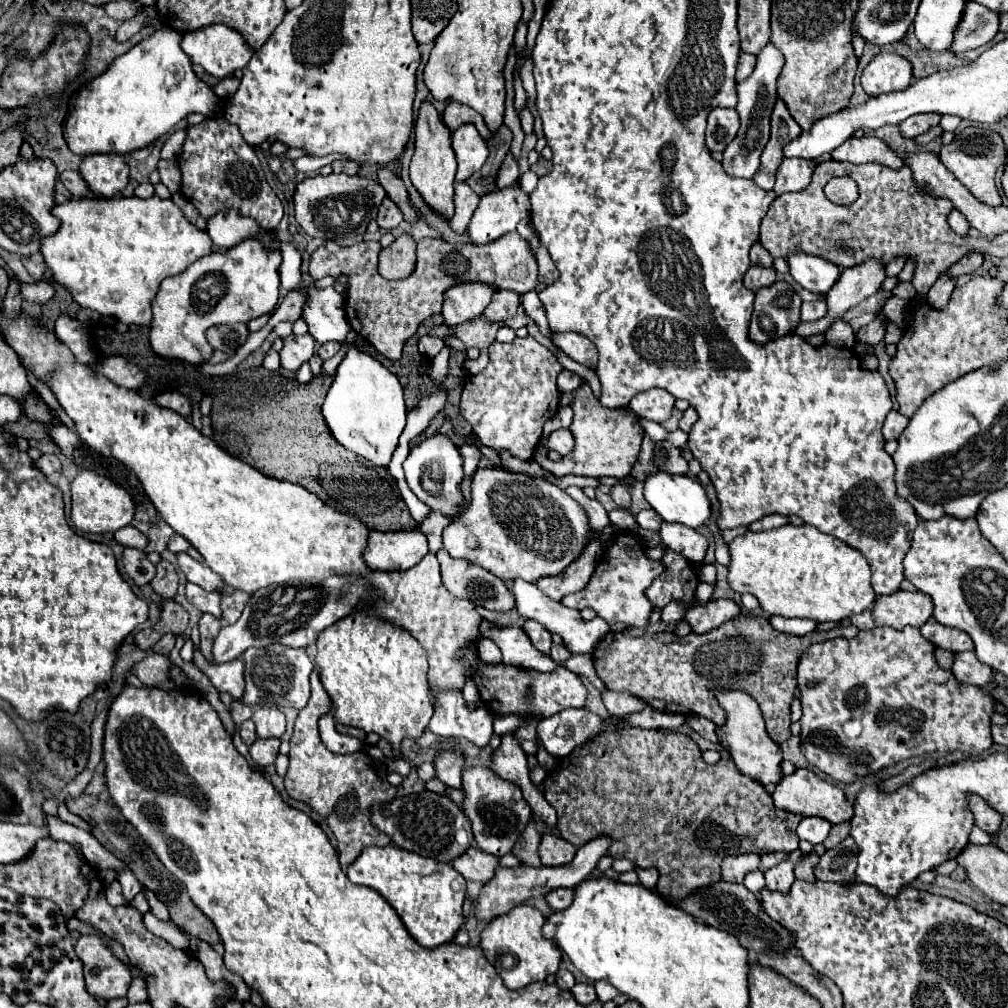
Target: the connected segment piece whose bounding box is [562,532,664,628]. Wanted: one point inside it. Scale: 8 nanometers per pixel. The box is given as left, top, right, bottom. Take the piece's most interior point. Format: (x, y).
(615, 592)

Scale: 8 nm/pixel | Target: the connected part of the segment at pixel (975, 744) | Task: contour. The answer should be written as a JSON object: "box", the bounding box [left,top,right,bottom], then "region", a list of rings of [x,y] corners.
{"box":[798,628,996,784],"region":[[[874,628],[874,630],[862,630],[858,632],[856,638],[834,638],[826,640],[820,644],[812,644],[798,662],[798,690],[800,690],[800,702],[802,702],[802,718],[800,718],[800,738],[802,738],[802,748],[806,754],[806,760],[816,766],[820,772],[830,776],[836,782],[852,784],[858,778],[864,778],[868,774],[880,772],[884,768],[890,768],[898,764],[900,760],[908,760],[914,756],[926,756],[926,754],[952,754],[952,752],[964,752],[966,756],[986,752],[992,748],[992,734],[990,734],[990,716],[994,714],[996,700],[992,694],[988,694],[984,688],[962,684],[956,680],[956,676],[950,670],[944,670],[936,664],[934,656],[936,648],[932,642],[928,642],[918,628],[904,628],[904,630],[892,630],[892,628]]]}

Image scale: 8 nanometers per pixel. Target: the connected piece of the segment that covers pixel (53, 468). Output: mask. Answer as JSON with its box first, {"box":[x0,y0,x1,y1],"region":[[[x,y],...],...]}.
{"box":[36,454,62,476],"region":[[[44,454],[44,456],[36,462],[36,466],[38,466],[46,476],[52,476],[52,474],[62,472],[62,462],[60,462],[56,456],[52,456],[52,454]]]}

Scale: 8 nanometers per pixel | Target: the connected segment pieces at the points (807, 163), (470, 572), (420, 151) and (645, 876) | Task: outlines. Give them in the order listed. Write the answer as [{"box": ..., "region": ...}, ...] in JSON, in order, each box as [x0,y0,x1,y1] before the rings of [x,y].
[{"box":[776,158,816,196],"region":[[[784,158],[782,166],[776,172],[776,196],[786,192],[798,192],[810,184],[810,176],[816,162],[806,158]]]},{"box":[436,548,514,610],"region":[[[444,548],[436,552],[442,568],[442,582],[458,598],[472,600],[488,610],[512,610],[514,598],[508,586],[474,562],[452,558]]]},{"box":[410,102,456,218],"region":[[[422,102],[420,110],[418,110],[414,134],[416,134],[416,142],[414,142],[414,156],[410,162],[410,180],[412,180],[414,188],[422,194],[426,204],[432,206],[432,210],[442,214],[444,218],[452,218],[454,216],[452,182],[454,182],[454,172],[456,172],[456,158],[454,158],[454,150],[450,146],[452,144],[450,132],[446,126],[442,126],[442,118],[432,102]]]},{"box":[636,868,658,888],"region":[[[636,868],[636,874],[640,878],[640,884],[644,884],[646,888],[654,888],[658,882],[658,870],[656,868],[648,868],[648,870]]]}]

